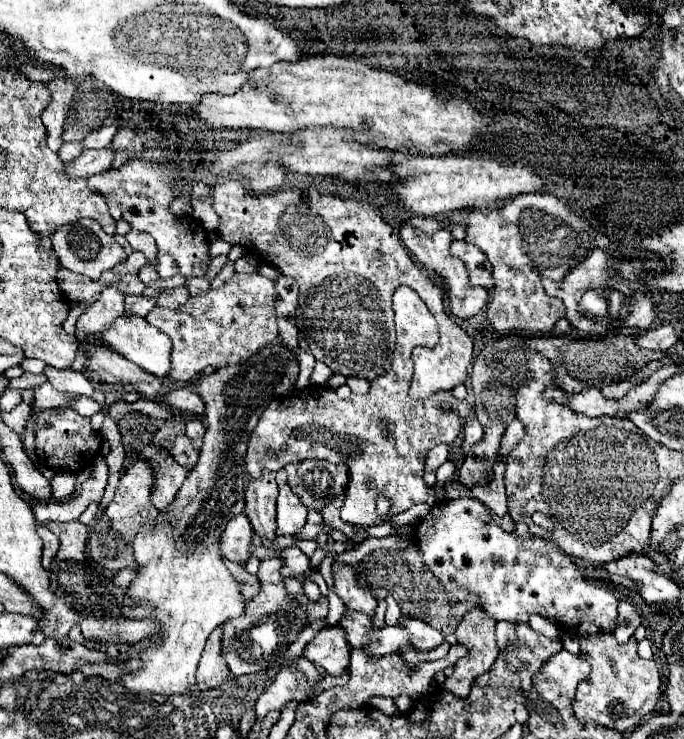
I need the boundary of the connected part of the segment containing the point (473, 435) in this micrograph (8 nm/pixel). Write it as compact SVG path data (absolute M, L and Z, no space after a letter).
M470 418L466 424L464 424L464 446L470 448L474 442L478 442L482 438L482 426L476 418Z

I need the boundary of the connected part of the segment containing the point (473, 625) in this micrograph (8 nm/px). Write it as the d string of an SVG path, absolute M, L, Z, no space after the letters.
M472 608L470 612L464 614L464 618L460 620L458 628L456 628L456 638L460 644L466 644L466 648L470 650L470 656L466 658L460 658L458 660L458 668L454 666L454 674L448 676L444 682L442 682L442 688L452 692L454 696L458 698L466 698L470 694L470 688L474 684L474 680L482 674L482 672L488 672L490 666L494 664L496 656L498 656L498 648L496 648L496 640L494 640L494 626L496 626L496 620L486 616L486 612L482 612L482 608Z

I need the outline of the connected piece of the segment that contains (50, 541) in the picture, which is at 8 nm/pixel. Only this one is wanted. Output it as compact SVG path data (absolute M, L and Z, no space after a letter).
M38 526L38 534L44 540L44 550L42 550L42 566L48 568L52 558L58 552L58 536L54 532L50 532L46 526Z

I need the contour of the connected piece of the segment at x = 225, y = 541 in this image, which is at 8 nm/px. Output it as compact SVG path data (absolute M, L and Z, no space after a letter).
M244 514L232 518L228 524L226 524L226 530L220 538L220 544L222 544L222 554L232 560L232 562L238 562L238 564L246 564L248 558L252 556L250 552L250 546L252 546L252 526L248 522L248 518Z

